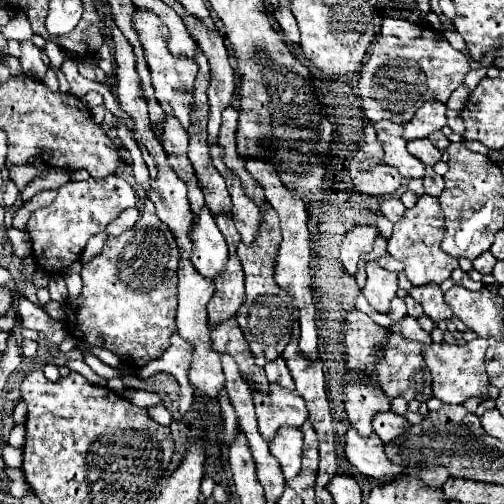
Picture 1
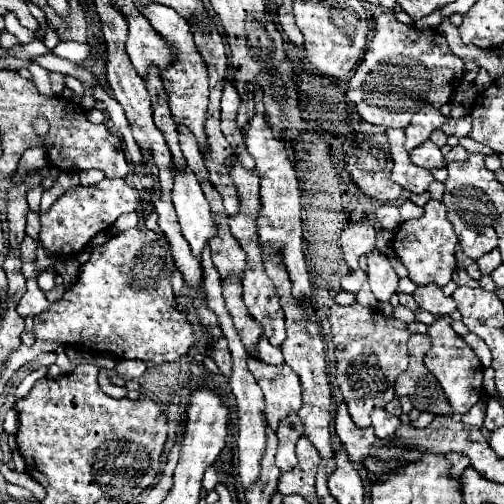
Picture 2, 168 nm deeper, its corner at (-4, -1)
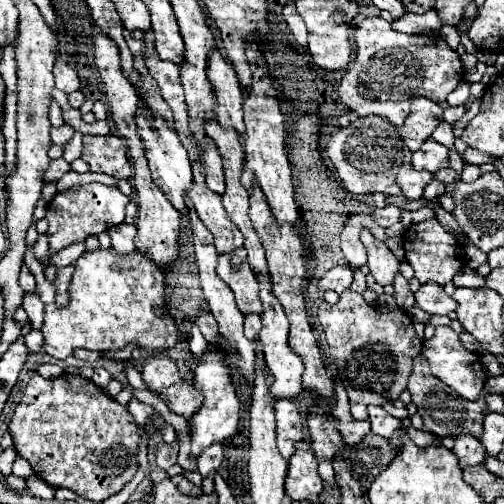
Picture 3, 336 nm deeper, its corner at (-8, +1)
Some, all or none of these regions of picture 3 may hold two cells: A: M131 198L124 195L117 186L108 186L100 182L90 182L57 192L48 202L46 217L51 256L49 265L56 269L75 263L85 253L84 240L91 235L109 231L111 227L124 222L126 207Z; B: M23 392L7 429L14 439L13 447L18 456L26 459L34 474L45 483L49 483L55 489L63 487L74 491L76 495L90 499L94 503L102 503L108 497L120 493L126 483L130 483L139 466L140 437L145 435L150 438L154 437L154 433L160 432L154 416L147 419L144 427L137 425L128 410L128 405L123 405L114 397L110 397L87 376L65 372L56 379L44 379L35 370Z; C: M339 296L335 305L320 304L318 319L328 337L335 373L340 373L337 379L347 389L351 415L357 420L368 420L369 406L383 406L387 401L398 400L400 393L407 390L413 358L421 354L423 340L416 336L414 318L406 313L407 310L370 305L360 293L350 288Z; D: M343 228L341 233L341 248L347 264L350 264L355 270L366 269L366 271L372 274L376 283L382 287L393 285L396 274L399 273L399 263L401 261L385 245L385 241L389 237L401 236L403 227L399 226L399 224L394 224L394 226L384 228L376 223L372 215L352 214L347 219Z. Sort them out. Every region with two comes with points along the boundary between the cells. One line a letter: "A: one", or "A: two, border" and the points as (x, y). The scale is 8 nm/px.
A: two, border (83, 242), (73, 243), (51, 254)
B: one
C: one
D: two, border (384, 242), (366, 229), (360, 234), (359, 239), (366, 251), (366, 268)

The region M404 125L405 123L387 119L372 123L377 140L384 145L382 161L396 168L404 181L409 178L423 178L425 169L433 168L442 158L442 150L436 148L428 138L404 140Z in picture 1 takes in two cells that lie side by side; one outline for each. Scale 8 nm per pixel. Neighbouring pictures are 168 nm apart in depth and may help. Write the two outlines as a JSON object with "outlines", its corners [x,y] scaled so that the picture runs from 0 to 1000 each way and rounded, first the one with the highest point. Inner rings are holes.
{"outlines":[[[[768,236],[738,244],[748,278],[762,288],[758,319],[762,325],[786,333],[802,359],[812,353],[839,353],[843,325],[810,302],[808,280],[798,270],[802,248],[804,244],[778,242],[778,238]]],[[[849,274],[808,280],[808,296],[817,310],[841,323],[845,333],[859,333],[877,313],[877,298],[865,294]]]]}

